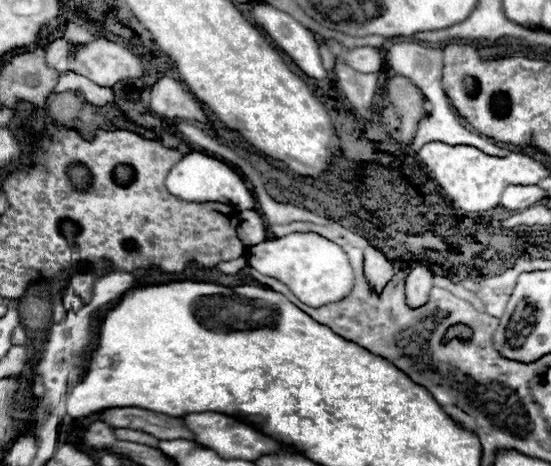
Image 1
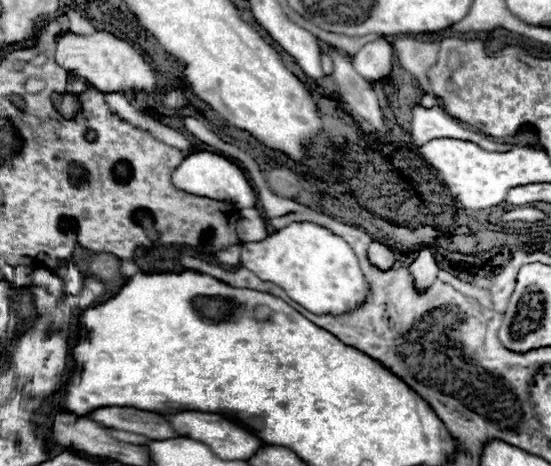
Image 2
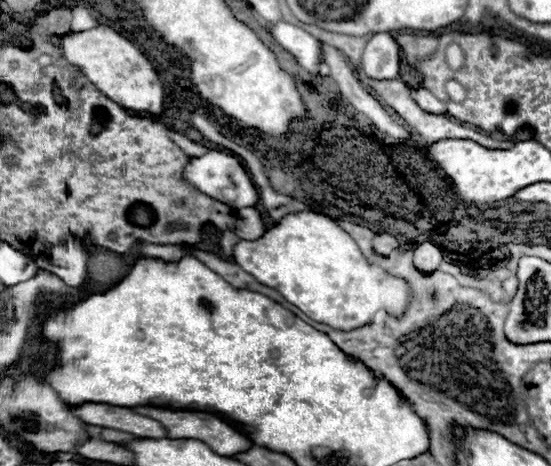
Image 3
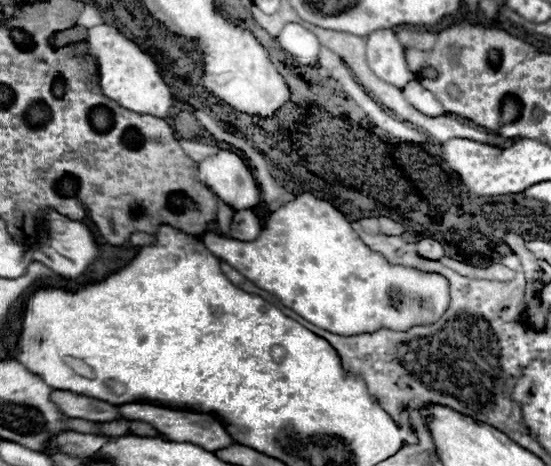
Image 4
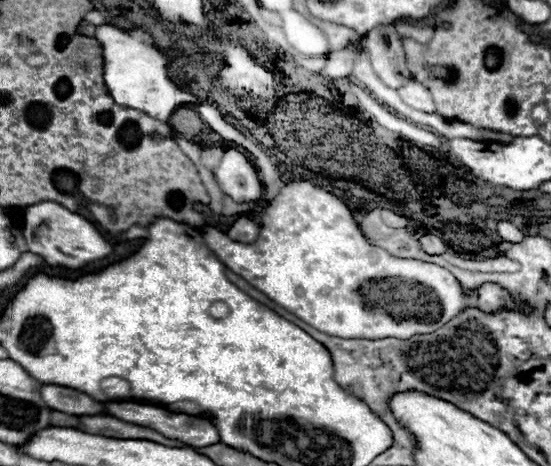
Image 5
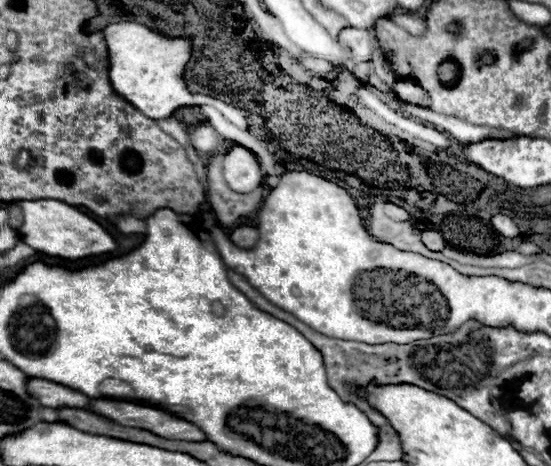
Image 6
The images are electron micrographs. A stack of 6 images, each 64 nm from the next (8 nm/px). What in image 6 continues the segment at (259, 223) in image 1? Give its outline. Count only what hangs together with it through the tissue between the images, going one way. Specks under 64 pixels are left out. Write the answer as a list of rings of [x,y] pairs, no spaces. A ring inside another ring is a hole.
[[[240,226],[230,232],[230,240],[240,248],[254,248],[254,244],[258,240],[258,230],[250,228],[250,226]]]

